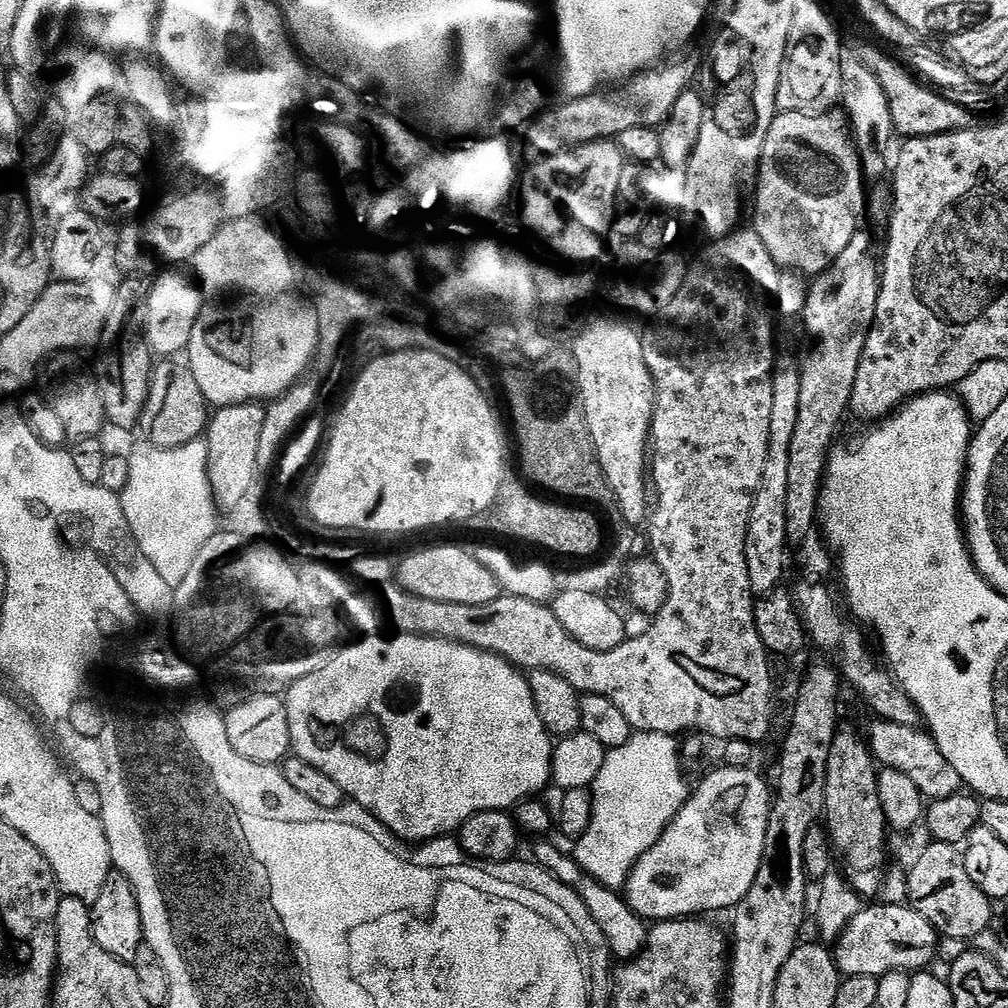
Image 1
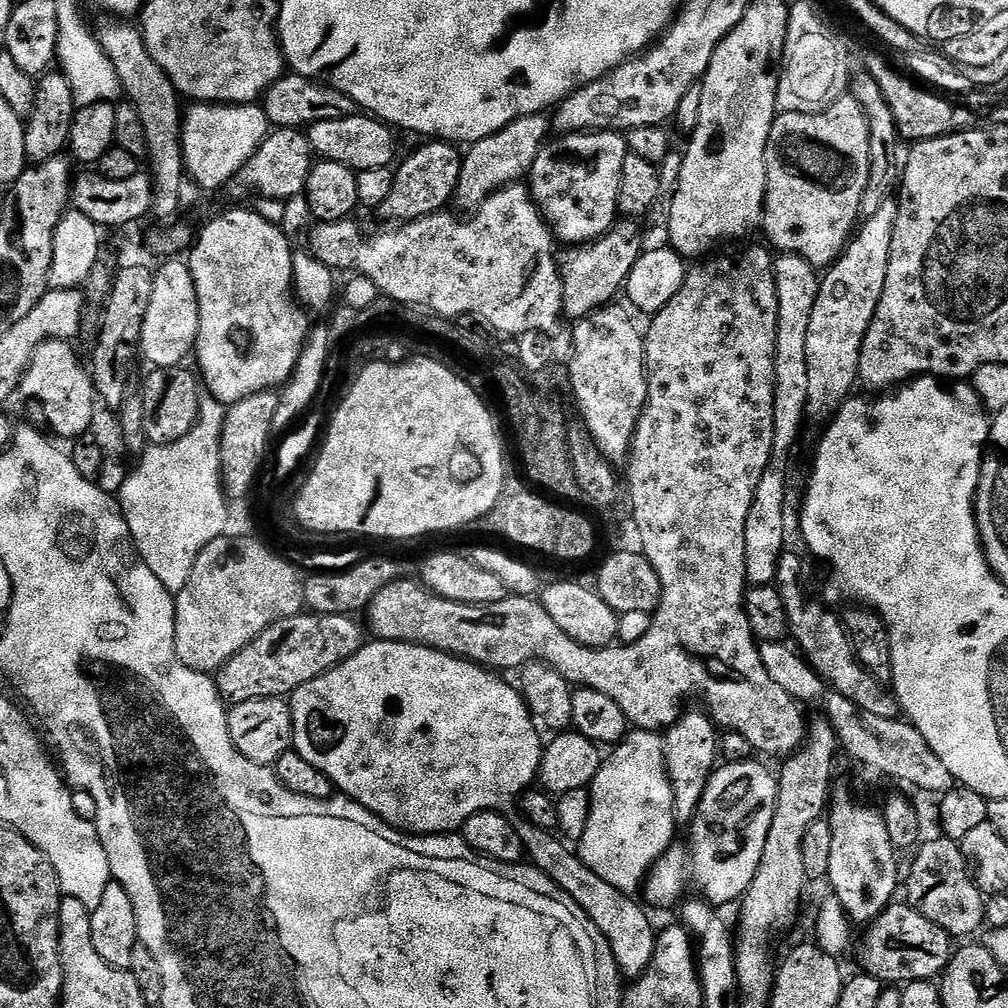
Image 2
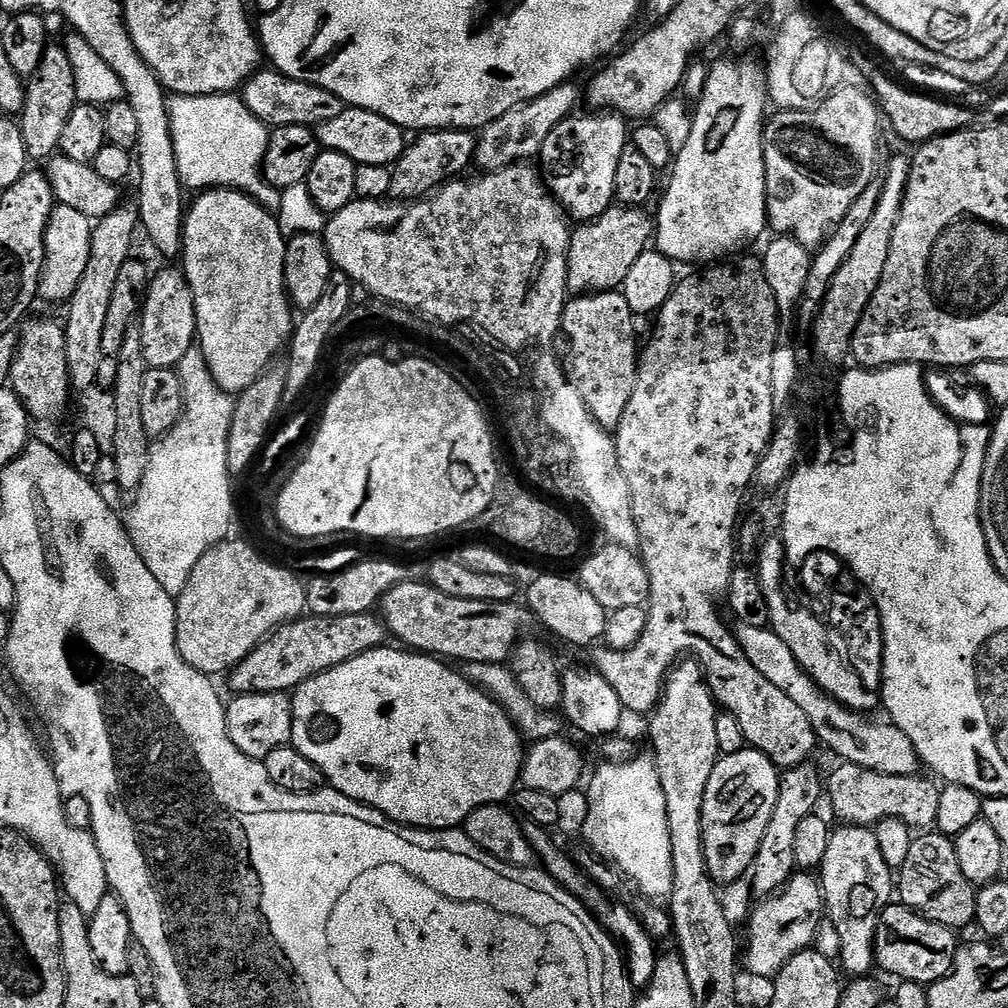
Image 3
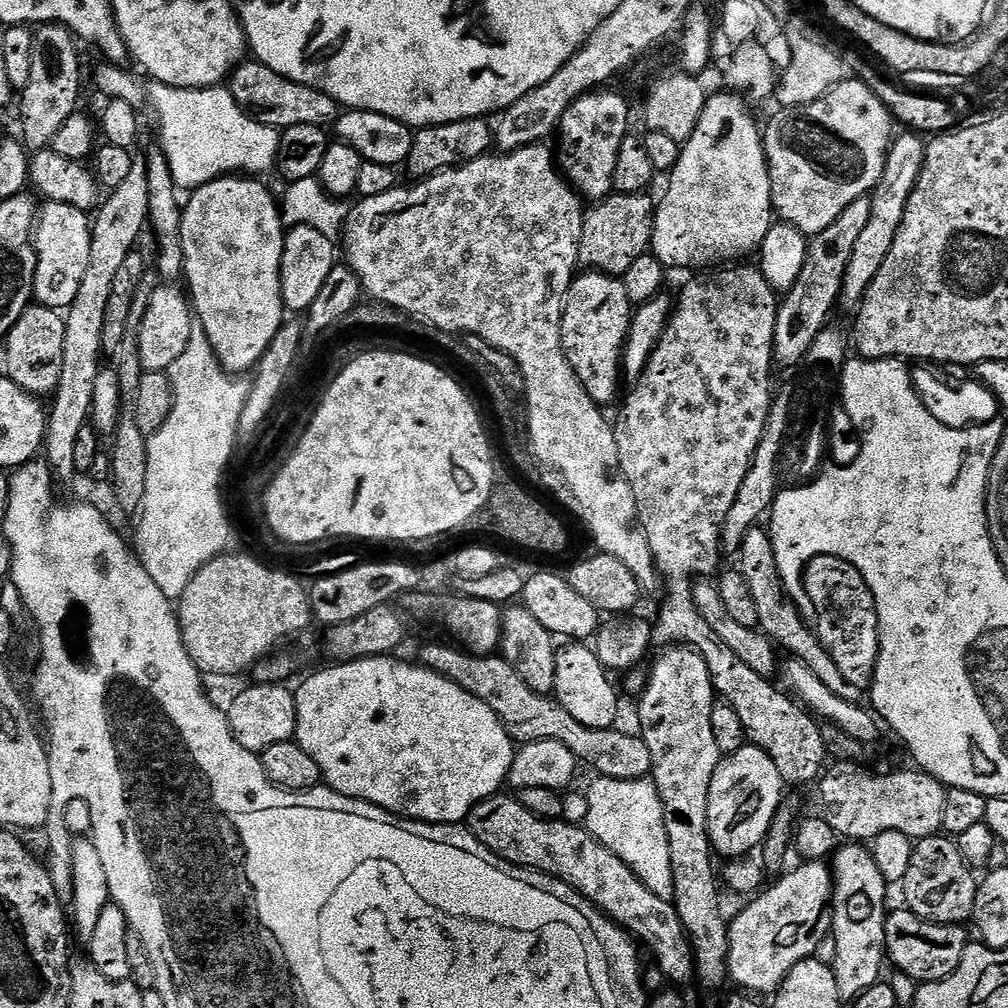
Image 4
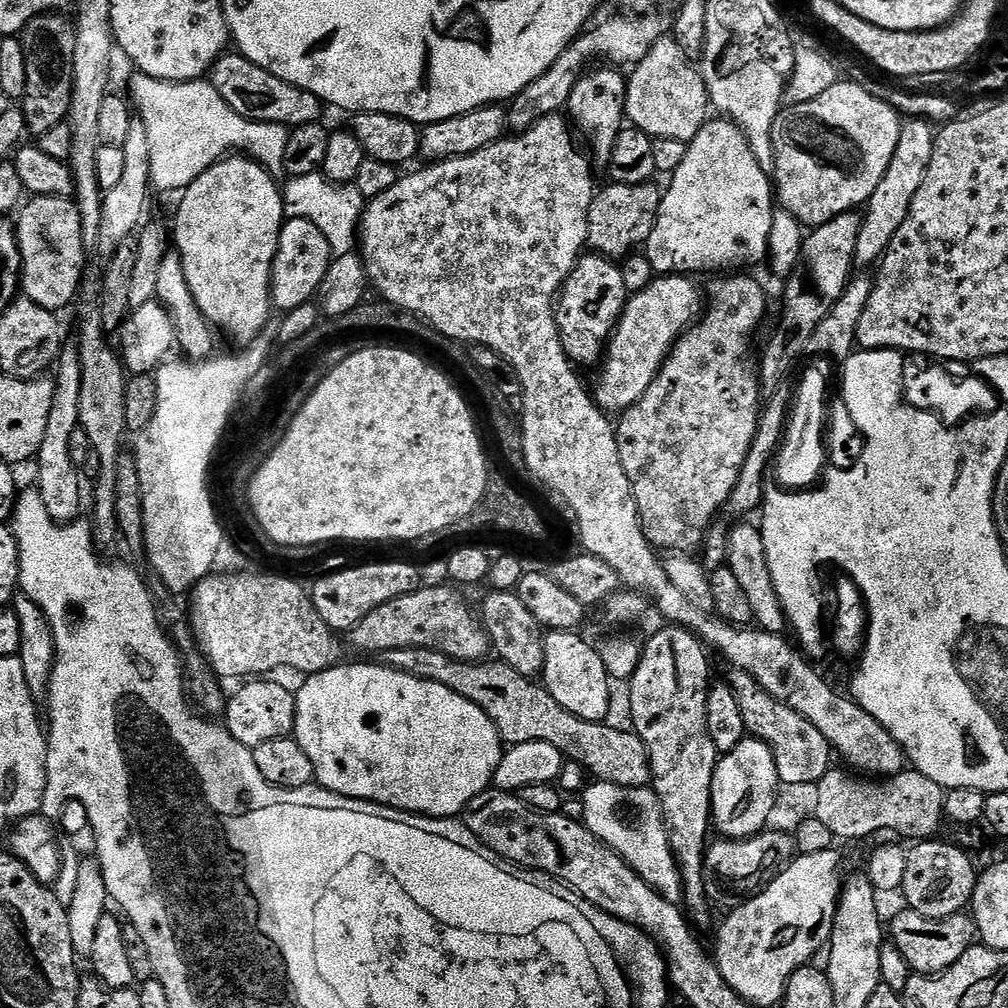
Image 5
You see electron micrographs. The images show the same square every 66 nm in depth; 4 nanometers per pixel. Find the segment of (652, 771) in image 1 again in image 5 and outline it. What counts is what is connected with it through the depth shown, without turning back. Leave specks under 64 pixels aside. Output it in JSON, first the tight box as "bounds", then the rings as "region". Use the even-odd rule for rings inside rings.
{"bounds":[582,782,684,904],"region":[[[592,782],[592,785],[582,793],[584,801],[583,824],[595,834],[608,848],[612,848],[622,859],[638,873],[647,884],[666,902],[671,904],[684,904],[684,883],[680,877],[680,867],[676,864],[676,855],[672,853],[672,847],[668,841],[668,831],[664,829],[664,818],[660,815],[660,799],[651,787],[646,788],[623,788],[617,784],[606,784],[603,782]],[[629,804],[632,808],[640,811],[640,820],[633,824],[624,821],[624,807]]]}

